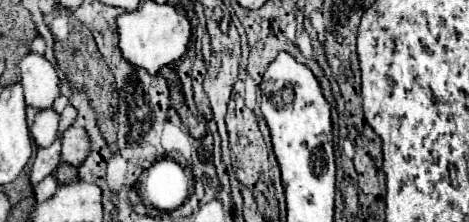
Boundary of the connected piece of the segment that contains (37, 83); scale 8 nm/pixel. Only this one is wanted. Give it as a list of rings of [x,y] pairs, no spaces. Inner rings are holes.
[[[28,53],[20,61],[20,83],[24,87],[26,107],[48,109],[60,97],[60,79],[44,55]]]

